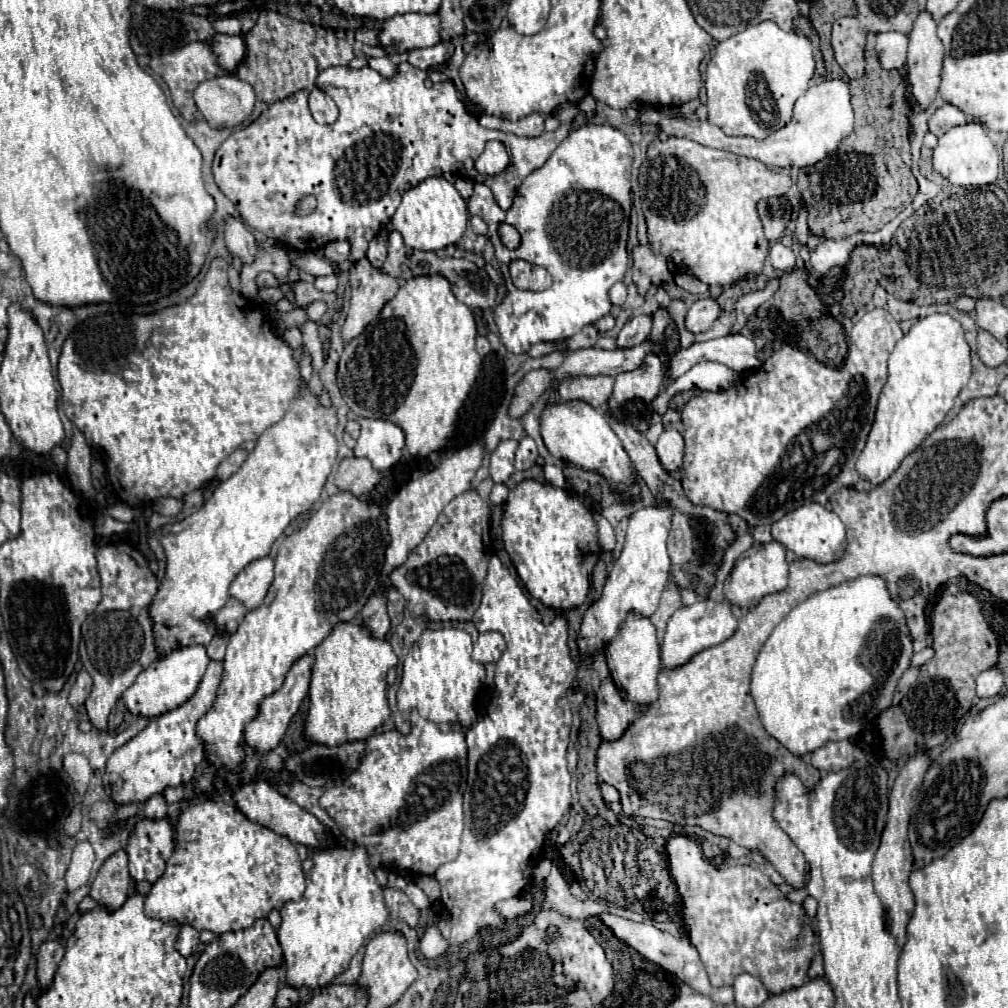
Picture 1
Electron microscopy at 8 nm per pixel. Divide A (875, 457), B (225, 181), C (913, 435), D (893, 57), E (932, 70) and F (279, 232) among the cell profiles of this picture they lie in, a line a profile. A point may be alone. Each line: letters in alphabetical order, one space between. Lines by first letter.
A C
B F
D
E

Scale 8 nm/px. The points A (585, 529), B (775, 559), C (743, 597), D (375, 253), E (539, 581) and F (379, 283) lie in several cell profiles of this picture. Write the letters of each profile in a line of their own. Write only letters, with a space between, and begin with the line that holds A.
A E
B C
D
F

